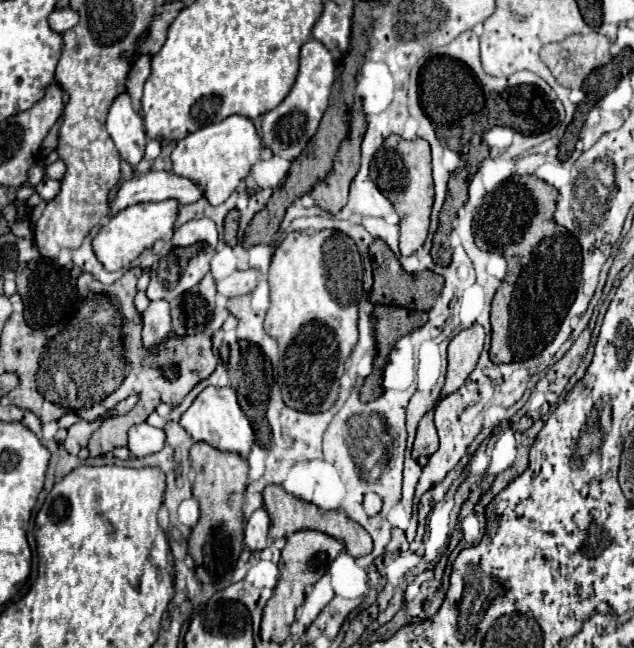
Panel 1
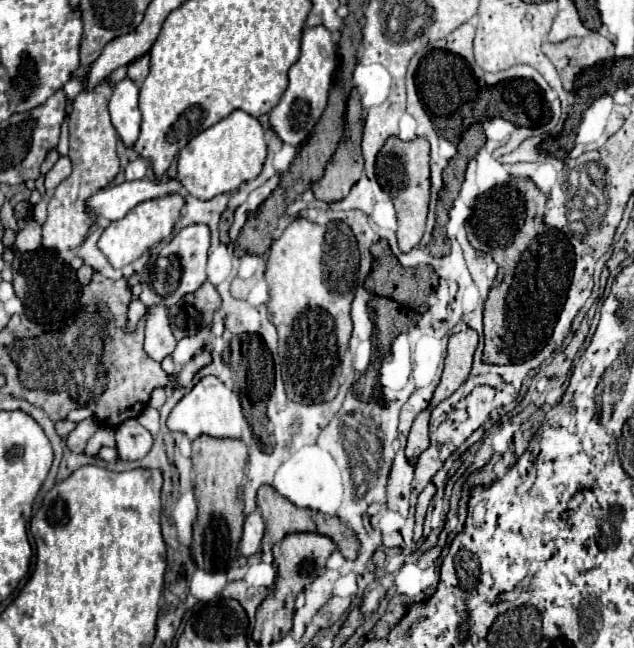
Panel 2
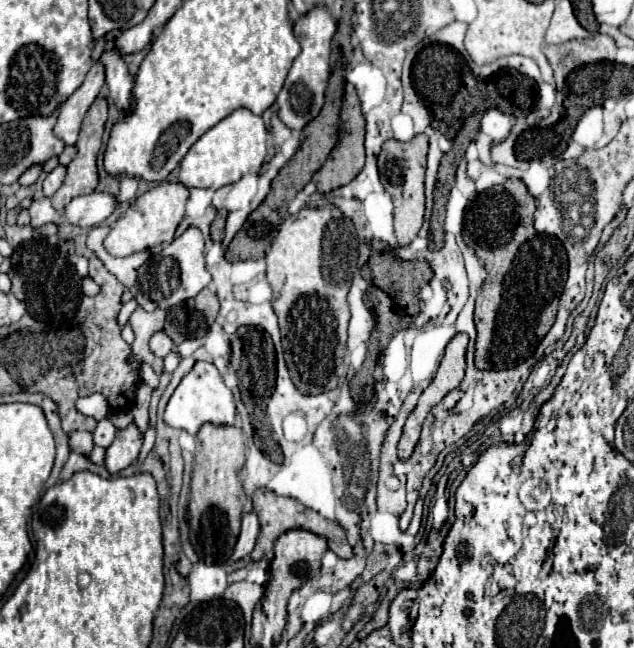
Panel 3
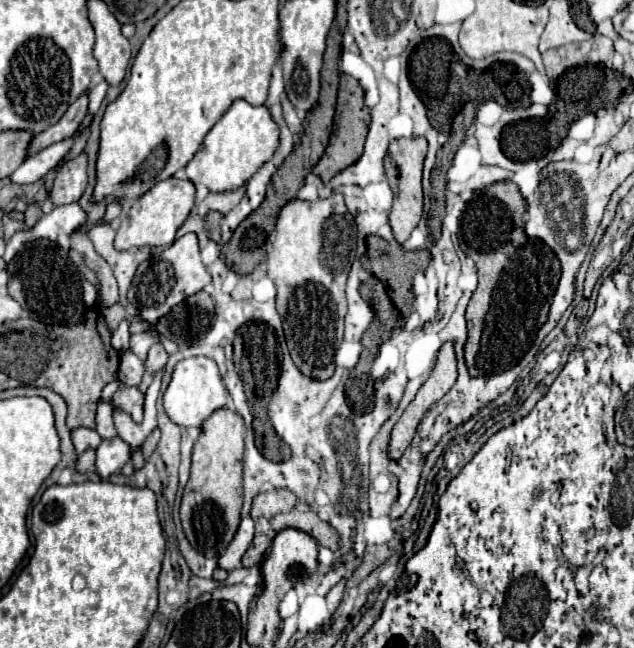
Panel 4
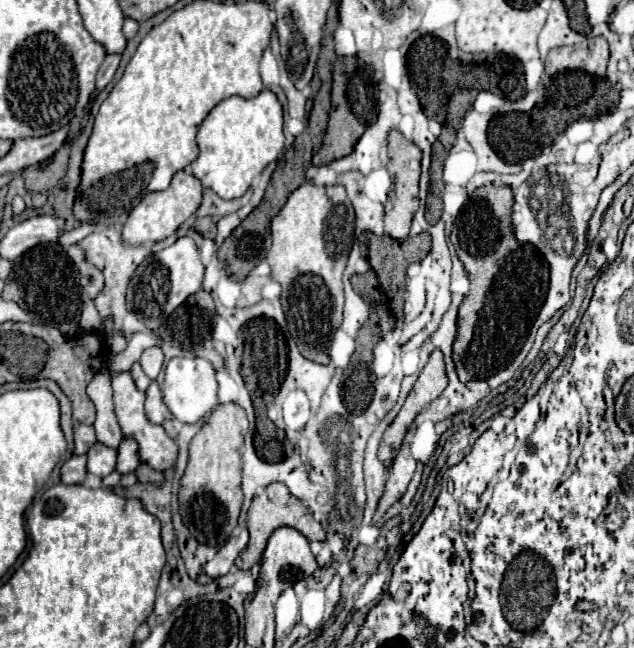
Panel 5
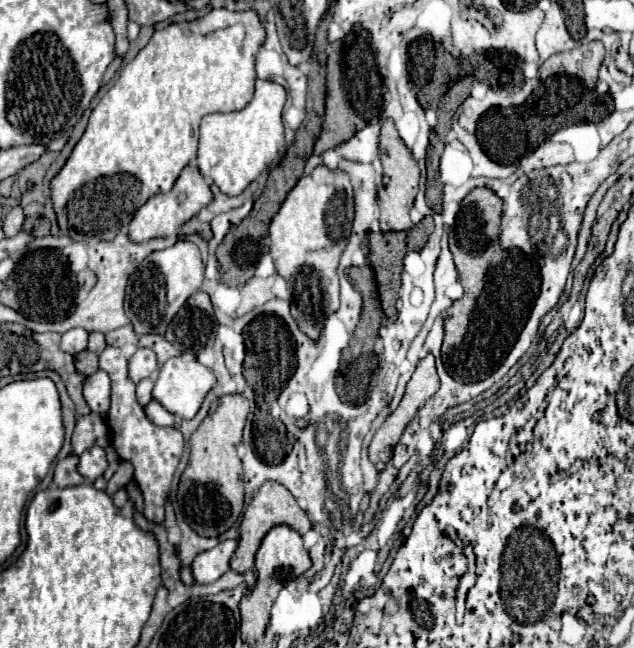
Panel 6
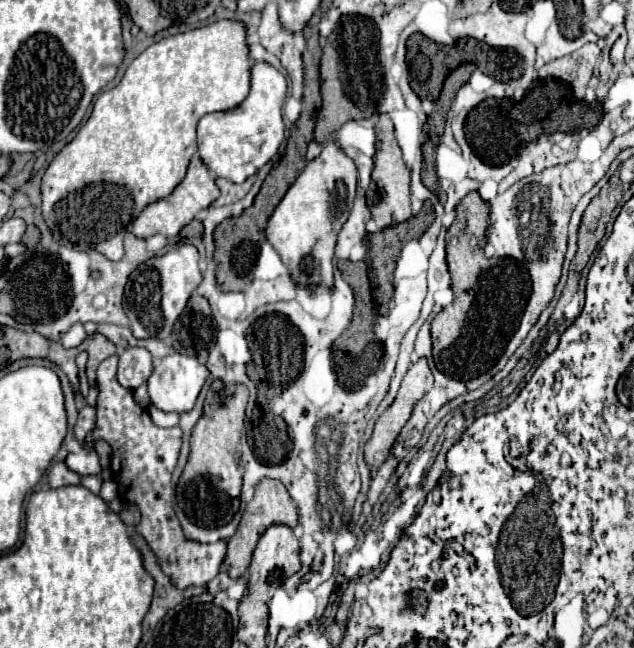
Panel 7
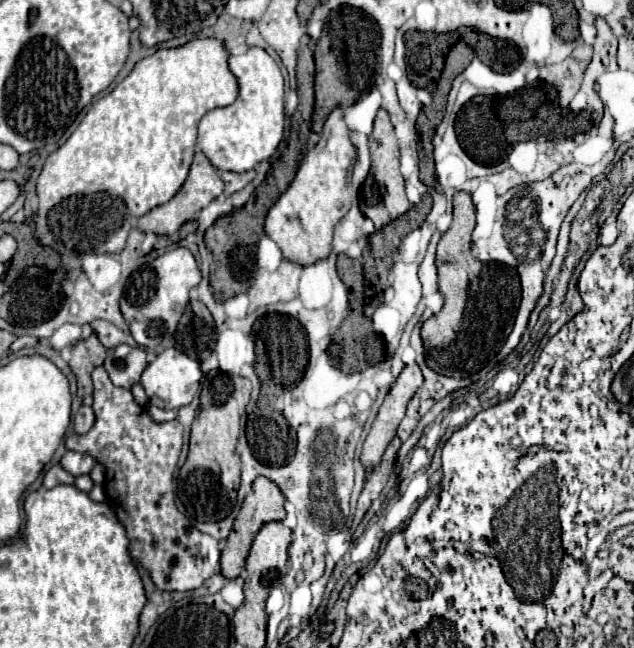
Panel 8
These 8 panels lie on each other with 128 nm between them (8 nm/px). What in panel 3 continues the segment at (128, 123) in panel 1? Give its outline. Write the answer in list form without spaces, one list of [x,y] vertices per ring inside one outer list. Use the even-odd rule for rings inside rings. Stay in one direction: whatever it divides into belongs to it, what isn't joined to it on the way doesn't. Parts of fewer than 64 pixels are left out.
[[[110,36],[106,38],[102,56],[98,60],[104,70],[106,70],[106,84],[110,88],[110,100],[122,110],[130,110],[132,100],[130,100],[130,92],[134,86],[134,78],[128,72],[128,66],[124,62],[124,54],[116,48],[116,38]]]

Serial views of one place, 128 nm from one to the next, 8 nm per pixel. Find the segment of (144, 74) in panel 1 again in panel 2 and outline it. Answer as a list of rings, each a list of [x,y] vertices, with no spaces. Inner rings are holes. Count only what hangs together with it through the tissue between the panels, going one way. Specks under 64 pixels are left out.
[[[148,54],[138,58],[138,60],[134,60],[128,66],[128,78],[132,78],[134,82],[142,82],[146,76],[148,76]]]

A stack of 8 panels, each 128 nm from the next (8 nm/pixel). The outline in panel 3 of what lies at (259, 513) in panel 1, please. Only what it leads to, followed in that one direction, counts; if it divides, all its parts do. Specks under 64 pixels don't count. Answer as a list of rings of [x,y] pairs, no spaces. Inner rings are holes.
[[[254,512],[250,514],[244,514],[242,518],[242,530],[240,530],[240,536],[238,536],[238,542],[234,546],[234,552],[230,556],[232,562],[238,562],[242,558],[248,558],[254,544],[256,544],[256,538],[258,538],[258,530],[260,530],[260,524],[258,524],[258,518]]]

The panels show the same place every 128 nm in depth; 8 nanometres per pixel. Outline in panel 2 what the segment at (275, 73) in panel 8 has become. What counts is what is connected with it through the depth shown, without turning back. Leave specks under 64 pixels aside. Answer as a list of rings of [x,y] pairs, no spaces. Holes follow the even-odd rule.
[[[244,110],[232,112],[228,118],[194,136],[178,154],[178,180],[196,198],[208,200],[212,196],[236,190],[242,182],[254,180],[266,162],[266,140],[262,124]]]

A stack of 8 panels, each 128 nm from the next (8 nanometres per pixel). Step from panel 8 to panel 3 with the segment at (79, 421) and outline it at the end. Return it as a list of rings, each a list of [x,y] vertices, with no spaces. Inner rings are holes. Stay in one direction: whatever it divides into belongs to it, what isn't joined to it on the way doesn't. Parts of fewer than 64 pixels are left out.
[[[72,432],[70,434],[70,448],[72,452],[76,454],[82,454],[82,456],[88,456],[94,448],[94,440],[92,440],[92,434],[90,432]]]

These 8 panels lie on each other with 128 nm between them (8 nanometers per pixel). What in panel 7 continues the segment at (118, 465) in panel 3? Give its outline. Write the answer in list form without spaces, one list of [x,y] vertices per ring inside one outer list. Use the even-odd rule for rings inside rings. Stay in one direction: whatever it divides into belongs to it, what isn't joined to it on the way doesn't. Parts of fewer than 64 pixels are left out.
[[[82,448],[76,454],[68,454],[66,456],[66,466],[80,474],[80,476],[88,476],[88,474],[100,474],[102,468],[98,464],[98,456],[94,448]]]

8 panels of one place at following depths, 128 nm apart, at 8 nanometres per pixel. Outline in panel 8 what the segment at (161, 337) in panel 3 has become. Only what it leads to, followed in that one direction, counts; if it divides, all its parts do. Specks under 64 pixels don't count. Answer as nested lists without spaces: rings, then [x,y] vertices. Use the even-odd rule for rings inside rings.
[[[120,344],[108,352],[104,360],[104,370],[108,372],[114,386],[132,388],[140,382],[146,364],[146,352],[142,348]]]

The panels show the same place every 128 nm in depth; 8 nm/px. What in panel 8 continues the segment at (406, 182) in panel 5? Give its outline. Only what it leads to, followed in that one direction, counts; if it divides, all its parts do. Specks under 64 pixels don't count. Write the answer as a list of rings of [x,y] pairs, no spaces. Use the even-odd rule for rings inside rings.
[[[378,110],[376,120],[374,120],[374,130],[370,134],[370,152],[372,152],[372,166],[368,172],[368,178],[360,186],[360,210],[364,216],[368,216],[376,230],[386,226],[388,222],[396,220],[402,216],[408,208],[410,202],[404,194],[404,180],[400,174],[400,148],[398,148],[398,138],[394,132],[394,126],[390,122],[390,116],[386,110]]]

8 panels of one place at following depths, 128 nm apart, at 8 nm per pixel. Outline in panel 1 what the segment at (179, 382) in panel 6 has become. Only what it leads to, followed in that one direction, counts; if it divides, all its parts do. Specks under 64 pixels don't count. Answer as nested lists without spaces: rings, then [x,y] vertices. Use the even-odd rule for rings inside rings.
[[[208,386],[204,388],[192,402],[192,406],[182,414],[180,418],[180,426],[192,436],[194,442],[208,442],[210,446],[218,448],[218,450],[230,450],[230,452],[238,452],[240,456],[248,456],[250,446],[254,442],[254,432],[252,426],[246,418],[246,414],[240,410],[240,404],[236,400],[236,392],[226,386],[226,388],[216,388],[216,386]]]

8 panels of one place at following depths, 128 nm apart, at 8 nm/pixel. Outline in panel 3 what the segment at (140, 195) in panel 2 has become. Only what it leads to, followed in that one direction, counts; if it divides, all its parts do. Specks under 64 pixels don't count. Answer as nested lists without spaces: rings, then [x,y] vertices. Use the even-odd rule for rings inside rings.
[[[92,192],[88,196],[74,198],[62,210],[62,216],[66,218],[68,224],[80,226],[80,228],[92,228],[92,226],[98,226],[100,222],[104,222],[112,214],[116,204],[118,204],[118,200],[110,194]]]

